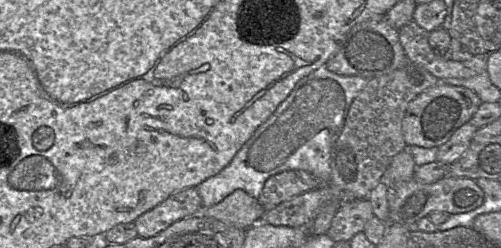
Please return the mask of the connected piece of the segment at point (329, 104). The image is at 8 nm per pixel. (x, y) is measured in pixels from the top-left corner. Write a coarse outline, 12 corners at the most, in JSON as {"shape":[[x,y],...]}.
{"shape":[[372,78],[300,79],[219,173],[202,209],[305,170],[329,184],[332,145]]}

